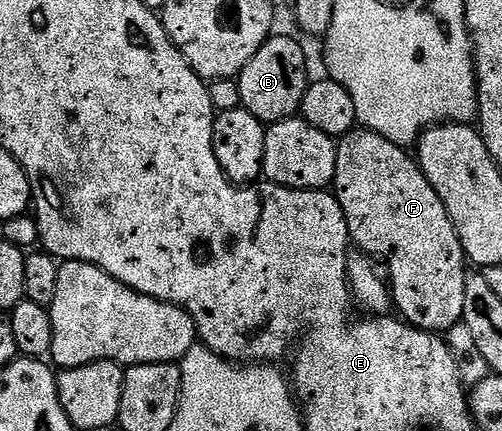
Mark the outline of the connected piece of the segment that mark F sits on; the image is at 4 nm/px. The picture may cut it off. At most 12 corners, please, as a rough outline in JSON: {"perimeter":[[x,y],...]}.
{"perimeter":[[371,130],[336,142],[332,193],[397,313],[449,332],[468,259],[417,161]]}

